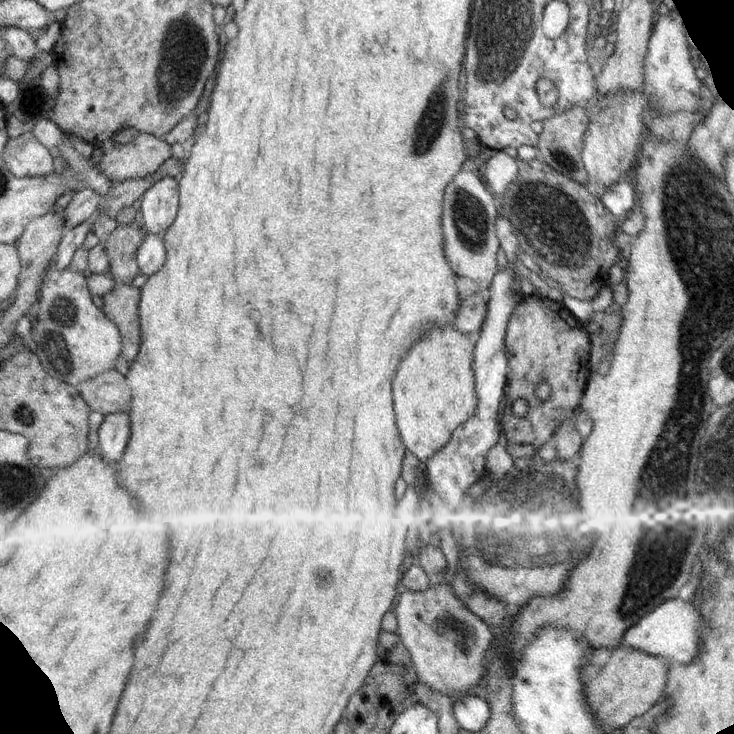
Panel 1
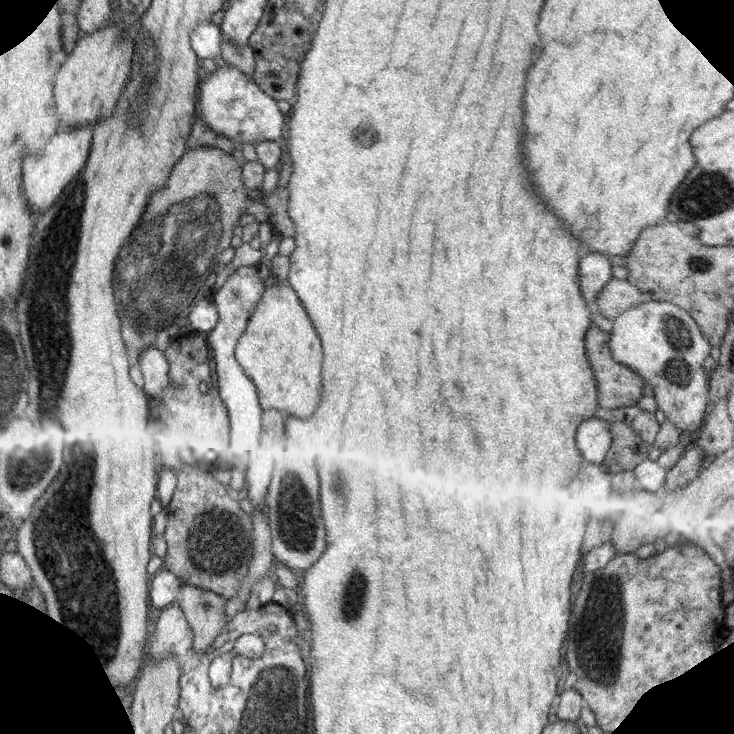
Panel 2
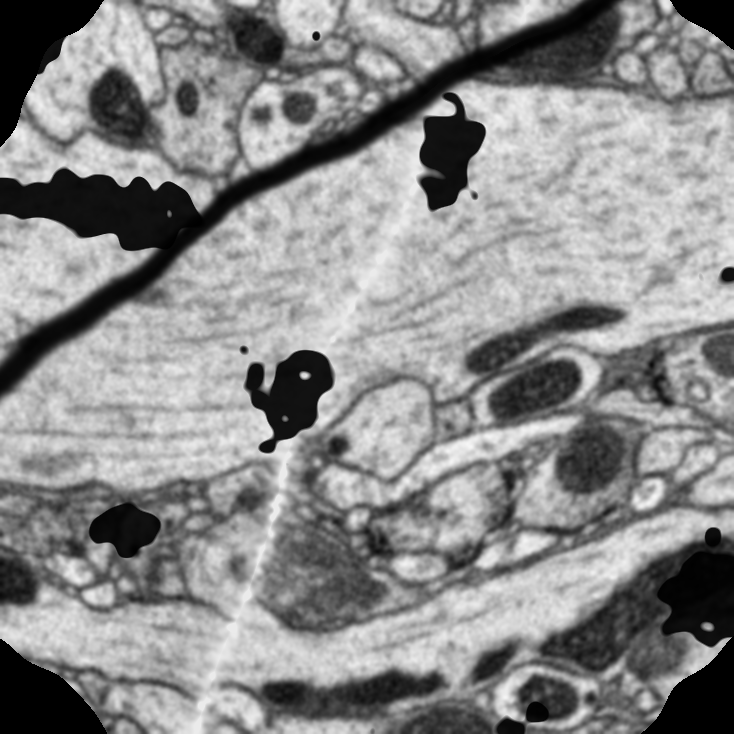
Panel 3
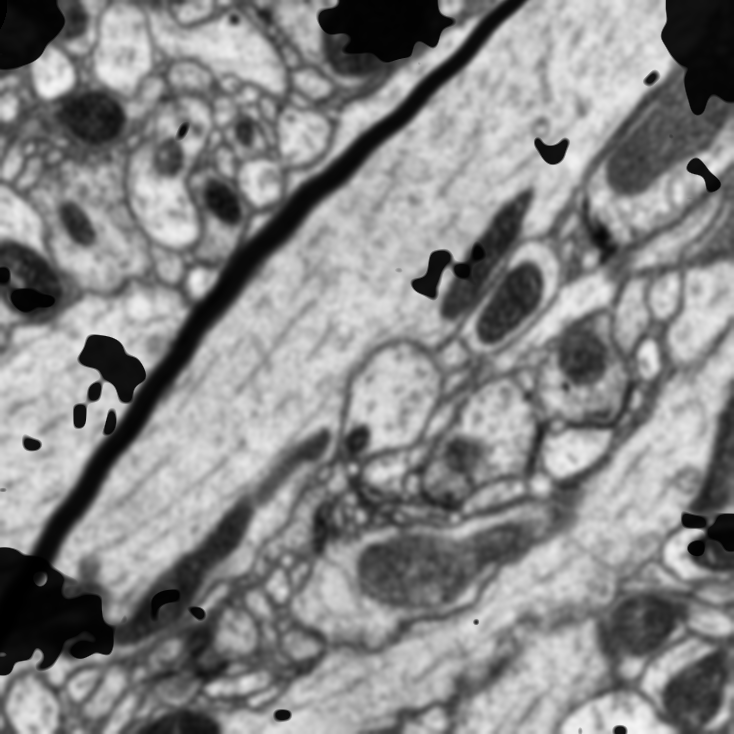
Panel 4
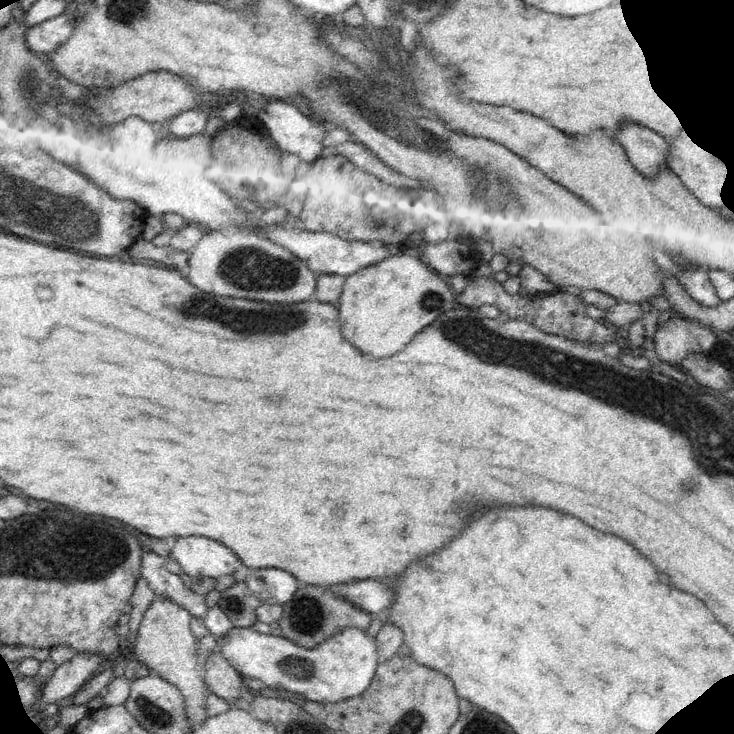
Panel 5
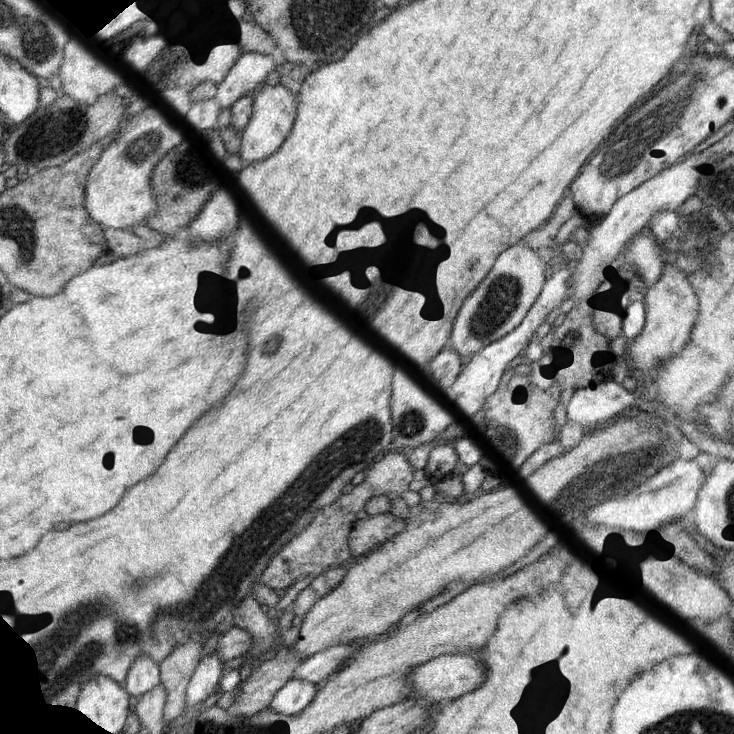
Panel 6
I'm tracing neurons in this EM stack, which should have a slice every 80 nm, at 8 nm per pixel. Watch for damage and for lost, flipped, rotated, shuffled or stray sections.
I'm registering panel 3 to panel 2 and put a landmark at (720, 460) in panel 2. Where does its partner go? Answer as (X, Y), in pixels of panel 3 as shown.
(366, 38)

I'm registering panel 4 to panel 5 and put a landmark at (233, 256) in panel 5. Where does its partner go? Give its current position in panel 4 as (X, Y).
(533, 291)

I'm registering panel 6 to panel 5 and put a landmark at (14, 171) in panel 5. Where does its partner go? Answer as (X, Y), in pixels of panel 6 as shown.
(692, 121)

